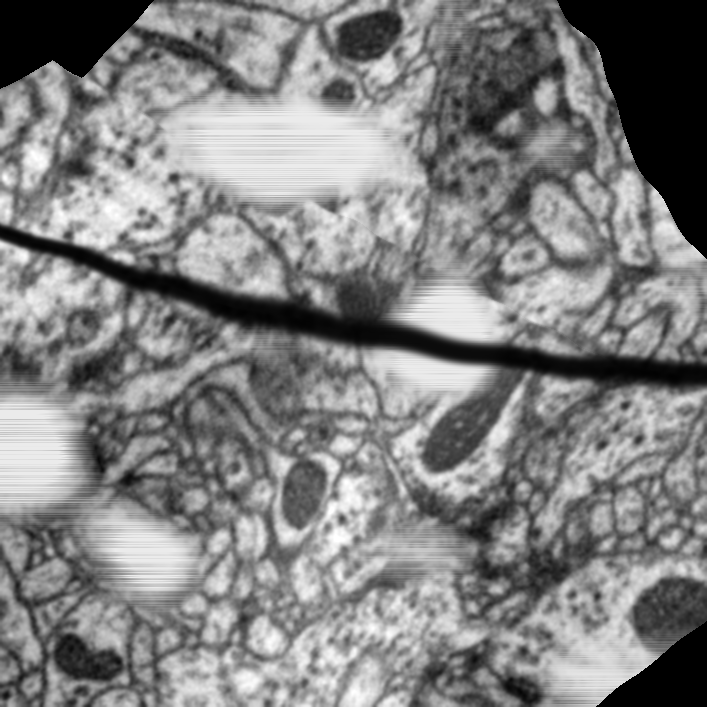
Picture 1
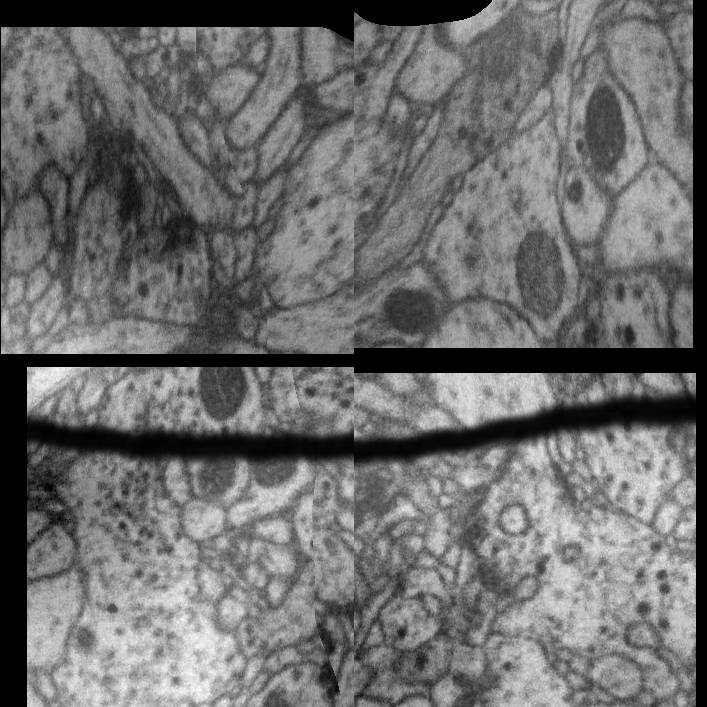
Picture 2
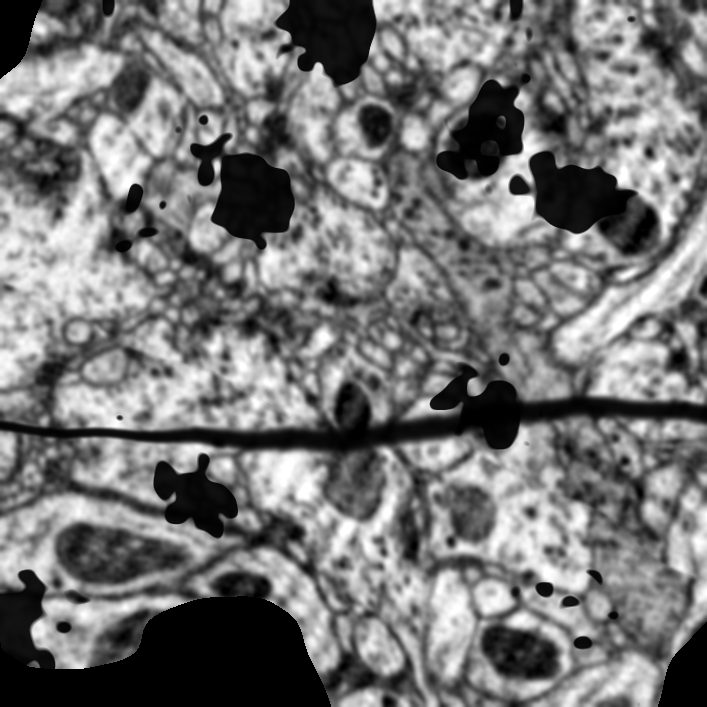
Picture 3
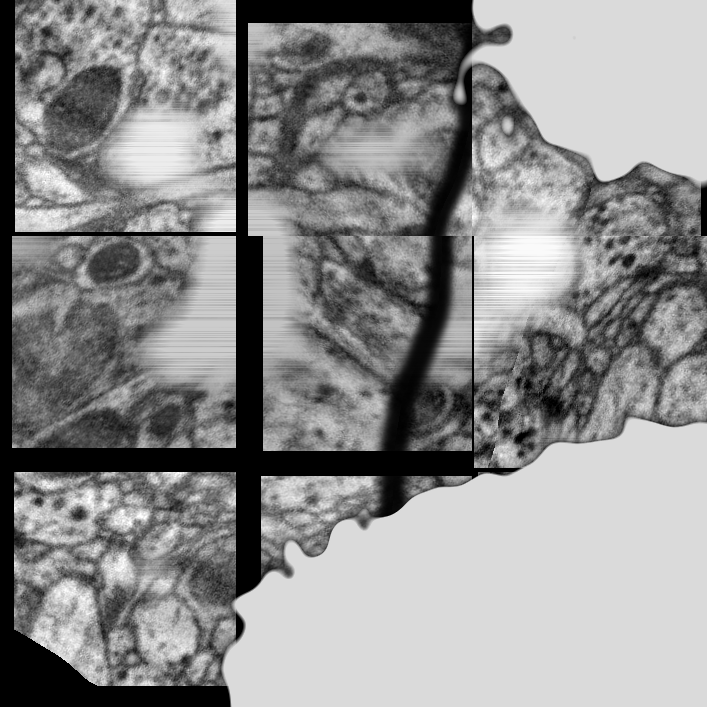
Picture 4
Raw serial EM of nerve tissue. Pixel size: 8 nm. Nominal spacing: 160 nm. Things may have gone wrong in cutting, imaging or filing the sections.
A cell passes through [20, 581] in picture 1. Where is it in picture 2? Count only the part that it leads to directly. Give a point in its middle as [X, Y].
[352, 690]

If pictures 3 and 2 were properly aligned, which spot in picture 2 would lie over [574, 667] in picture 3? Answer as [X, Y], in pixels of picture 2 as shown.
[589, 85]

